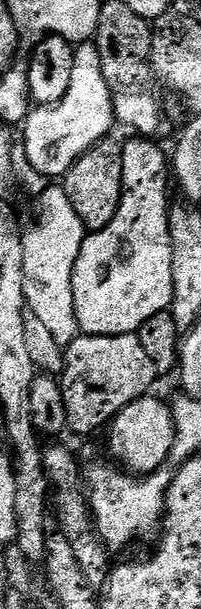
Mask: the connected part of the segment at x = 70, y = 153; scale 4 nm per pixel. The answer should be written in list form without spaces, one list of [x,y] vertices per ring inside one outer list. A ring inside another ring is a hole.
[[[93,40],[81,42],[74,50],[72,83],[68,83],[68,95],[64,95],[58,105],[31,108],[26,117],[20,141],[27,149],[28,163],[46,178],[65,178],[66,172],[92,146],[111,136],[110,128],[116,125],[114,99],[112,87],[104,79],[104,71],[100,67],[100,51]]]

